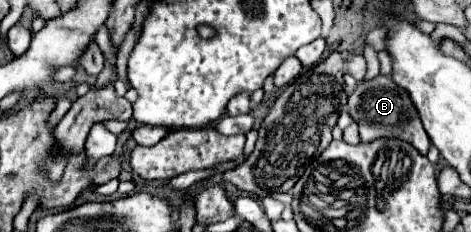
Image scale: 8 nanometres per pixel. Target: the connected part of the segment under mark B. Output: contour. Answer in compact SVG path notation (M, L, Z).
M380 74L370 82L358 84L354 94L348 98L348 112L354 118L354 122L358 122L358 126L360 126L362 142L370 142L374 138L396 136L396 138L410 142L414 148L418 148L418 152L422 152L422 154L428 152L430 138L426 136L422 122L418 120L418 112L416 112L414 104L410 104L406 92L402 92L402 88L398 88L390 80L390 76Z

